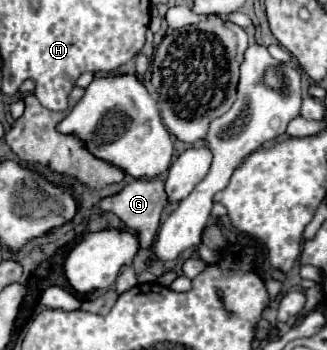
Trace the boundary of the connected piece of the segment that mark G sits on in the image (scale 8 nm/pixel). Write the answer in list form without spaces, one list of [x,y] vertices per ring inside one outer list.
[[[155,178],[155,180],[135,180],[135,182],[127,184],[121,192],[101,198],[95,208],[103,210],[103,212],[117,214],[123,224],[138,231],[141,250],[149,250],[153,240],[155,240],[155,234],[159,228],[159,216],[161,216],[165,206],[167,206],[167,196],[165,196],[163,182],[159,178]]]

